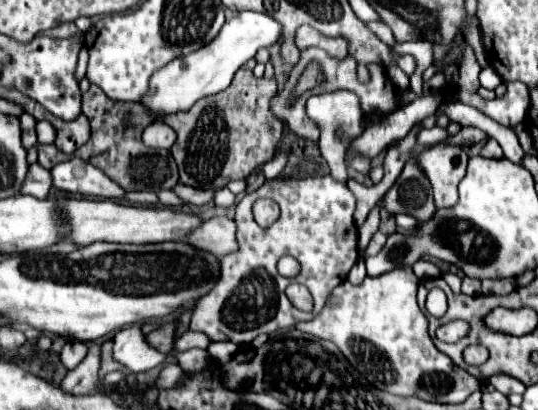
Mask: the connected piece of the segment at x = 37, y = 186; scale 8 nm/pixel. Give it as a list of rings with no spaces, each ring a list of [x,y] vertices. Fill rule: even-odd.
[[[31,164],[29,166],[29,174],[21,186],[21,194],[31,194],[39,200],[47,198],[49,194],[49,188],[51,188],[51,176],[49,176],[49,170],[41,168],[39,164]]]

